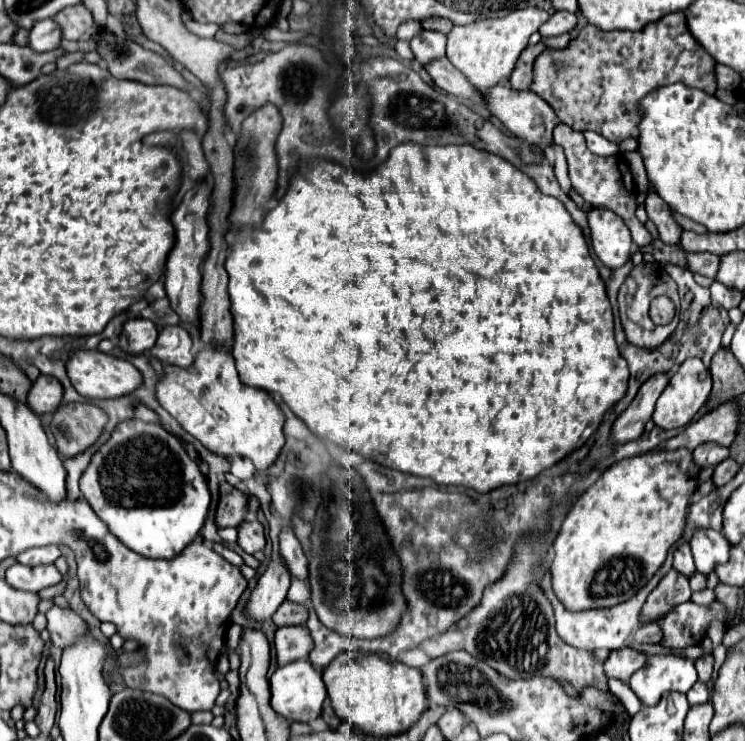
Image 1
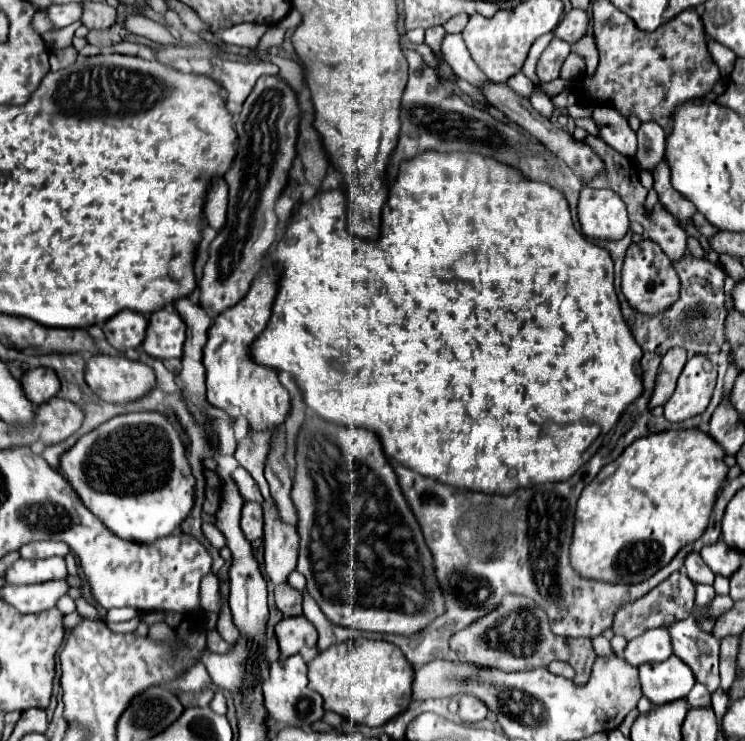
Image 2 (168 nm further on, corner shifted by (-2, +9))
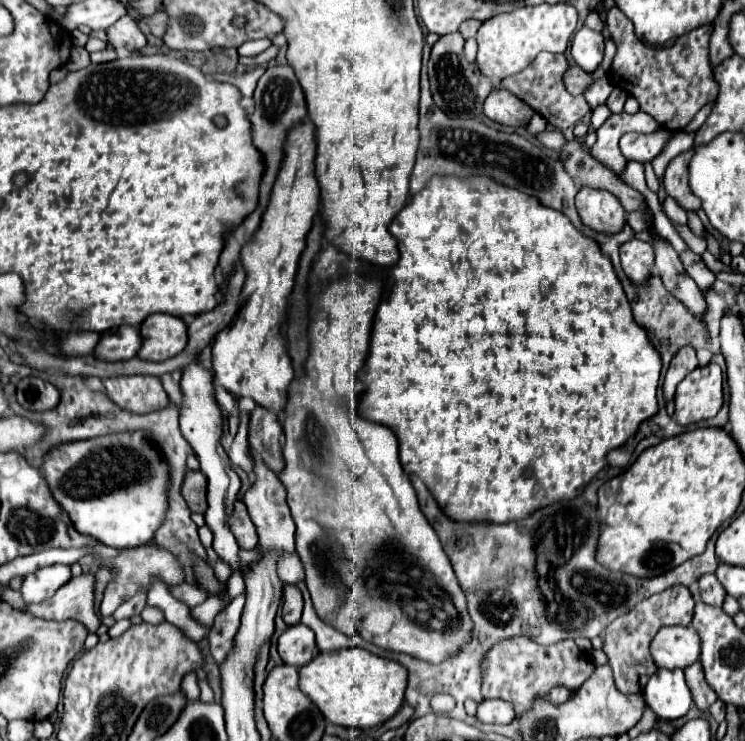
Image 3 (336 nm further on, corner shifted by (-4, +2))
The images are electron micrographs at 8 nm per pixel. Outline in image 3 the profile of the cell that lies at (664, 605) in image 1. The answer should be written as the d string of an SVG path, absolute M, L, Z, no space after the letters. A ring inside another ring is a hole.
M675 585L663 593L643 599L629 613L621 615L611 625L607 625L607 629L603 633L603 651L615 673L617 689L625 695L643 693L649 677L655 675L659 669L649 653L649 645L651 645L655 633L665 625L689 625L691 619L693 619L693 597L687 587Z

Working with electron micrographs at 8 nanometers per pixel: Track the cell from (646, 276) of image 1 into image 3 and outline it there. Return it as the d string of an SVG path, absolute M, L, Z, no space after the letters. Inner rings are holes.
M631 239L621 245L621 265L633 283L645 283L653 265L653 247L645 241Z

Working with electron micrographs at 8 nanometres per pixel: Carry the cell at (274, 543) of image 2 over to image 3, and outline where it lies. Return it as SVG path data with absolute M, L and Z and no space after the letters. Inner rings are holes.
M251 453L251 459L253 459L255 481L251 483L251 487L243 495L243 503L247 505L247 511L251 515L251 521L257 527L259 545L263 549L275 549L277 551L277 557L283 551L293 553L295 551L295 523L293 523L293 517L289 513L289 507L287 507L285 487L281 485L281 481L277 479L277 475L273 475L273 471L259 459L259 455Z

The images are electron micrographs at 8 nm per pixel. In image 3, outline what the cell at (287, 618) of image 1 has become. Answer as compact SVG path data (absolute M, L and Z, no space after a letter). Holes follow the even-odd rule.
M283 585L283 621L287 625L295 625L301 619L303 597L295 585Z

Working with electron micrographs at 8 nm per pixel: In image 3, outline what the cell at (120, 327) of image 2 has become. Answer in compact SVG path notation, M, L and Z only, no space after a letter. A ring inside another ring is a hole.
M115 327L115 331L103 331L93 353L109 363L127 361L137 355L141 345L137 327Z

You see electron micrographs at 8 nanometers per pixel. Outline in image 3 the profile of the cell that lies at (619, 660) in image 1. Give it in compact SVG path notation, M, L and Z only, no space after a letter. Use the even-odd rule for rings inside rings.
M663 627L651 643L651 655L657 667L683 669L699 661L701 639L693 627Z

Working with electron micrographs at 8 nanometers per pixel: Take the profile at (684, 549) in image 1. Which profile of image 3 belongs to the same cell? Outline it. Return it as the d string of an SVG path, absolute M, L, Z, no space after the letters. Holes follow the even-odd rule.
M703 575L699 579L699 587L701 587L701 599L709 605L717 605L721 607L723 601L725 601L725 591L723 591L723 585L717 581L715 575Z

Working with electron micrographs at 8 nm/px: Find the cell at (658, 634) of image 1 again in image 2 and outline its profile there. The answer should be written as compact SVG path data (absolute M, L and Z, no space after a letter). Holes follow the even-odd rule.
M695 616L667 626L675 656L679 656L695 674L697 682L705 684L709 692L719 688L717 670L717 640L701 630Z

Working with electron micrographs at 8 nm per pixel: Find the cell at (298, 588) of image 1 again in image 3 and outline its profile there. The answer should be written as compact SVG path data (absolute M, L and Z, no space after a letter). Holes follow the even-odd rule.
M287 553L281 559L281 563L277 567L277 573L279 573L283 583L293 583L295 585L297 581L303 581L303 563L301 563L299 555L297 553Z

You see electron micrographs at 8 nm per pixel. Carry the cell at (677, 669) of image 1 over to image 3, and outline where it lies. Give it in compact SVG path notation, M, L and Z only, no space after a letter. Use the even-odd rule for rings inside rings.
M659 669L659 673L655 673L649 679L643 695L645 695L647 705L655 711L655 715L659 719L665 719L665 721L673 721L673 719L683 717L691 707L691 693L687 691L685 675L683 675L681 669Z

